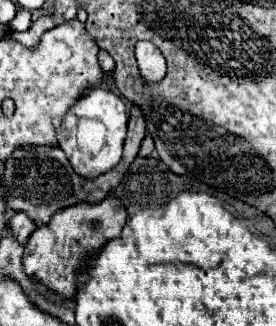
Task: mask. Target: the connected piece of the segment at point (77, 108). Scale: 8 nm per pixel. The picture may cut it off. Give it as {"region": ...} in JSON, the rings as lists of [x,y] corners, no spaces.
{"region":[[[92,89],[82,93],[74,107],[64,115],[62,125],[56,129],[58,147],[66,153],[70,165],[84,179],[96,179],[110,171],[122,159],[122,145],[126,137],[126,107],[124,101],[108,89]]]}

